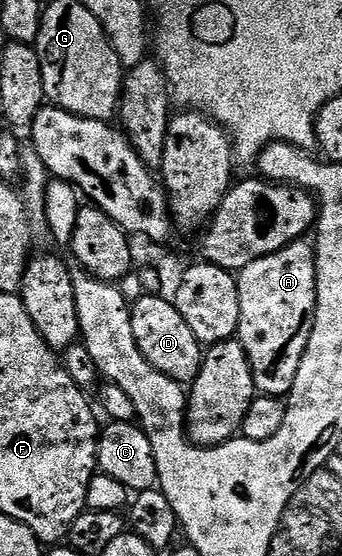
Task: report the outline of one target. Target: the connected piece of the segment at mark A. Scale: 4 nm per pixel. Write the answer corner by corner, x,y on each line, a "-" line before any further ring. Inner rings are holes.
307,239
295,240
293,244
288,244
282,250
274,254
266,254
262,258
250,261
245,268
241,268
236,281
238,286
238,302
240,303
240,321
238,322
238,339
240,345
246,350
246,358
250,362
250,370
254,374
254,386
257,393
266,396
287,397
294,386
294,378
298,378
298,366
302,366
302,354
306,354
306,346
310,342
312,333
312,323
316,317
316,250

